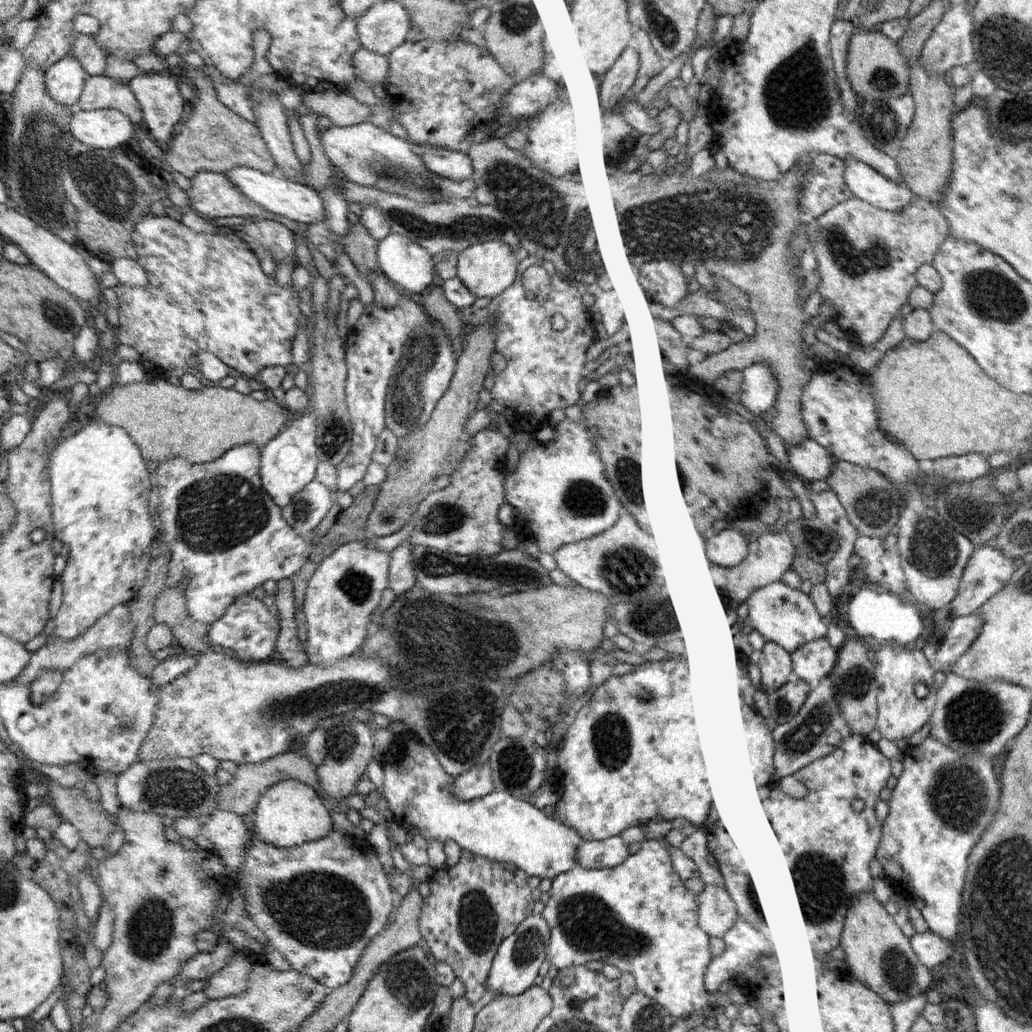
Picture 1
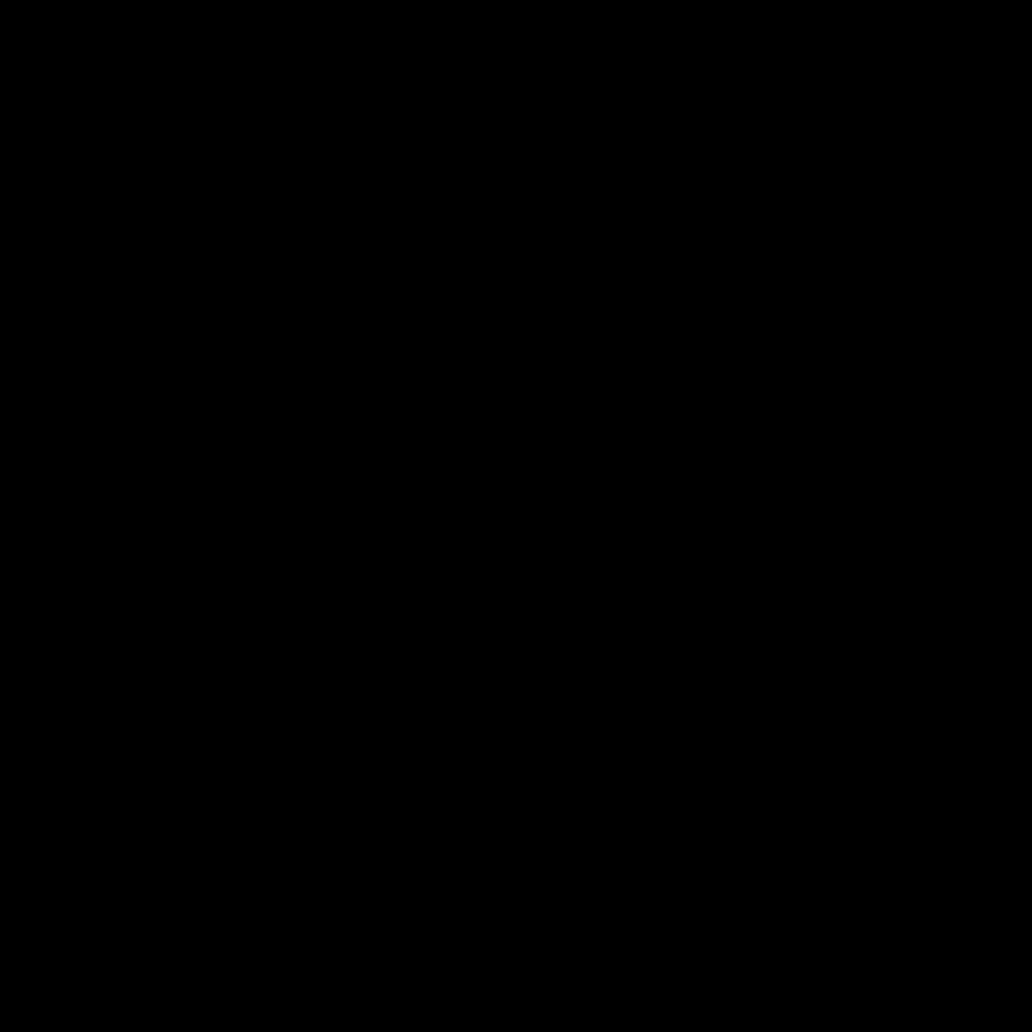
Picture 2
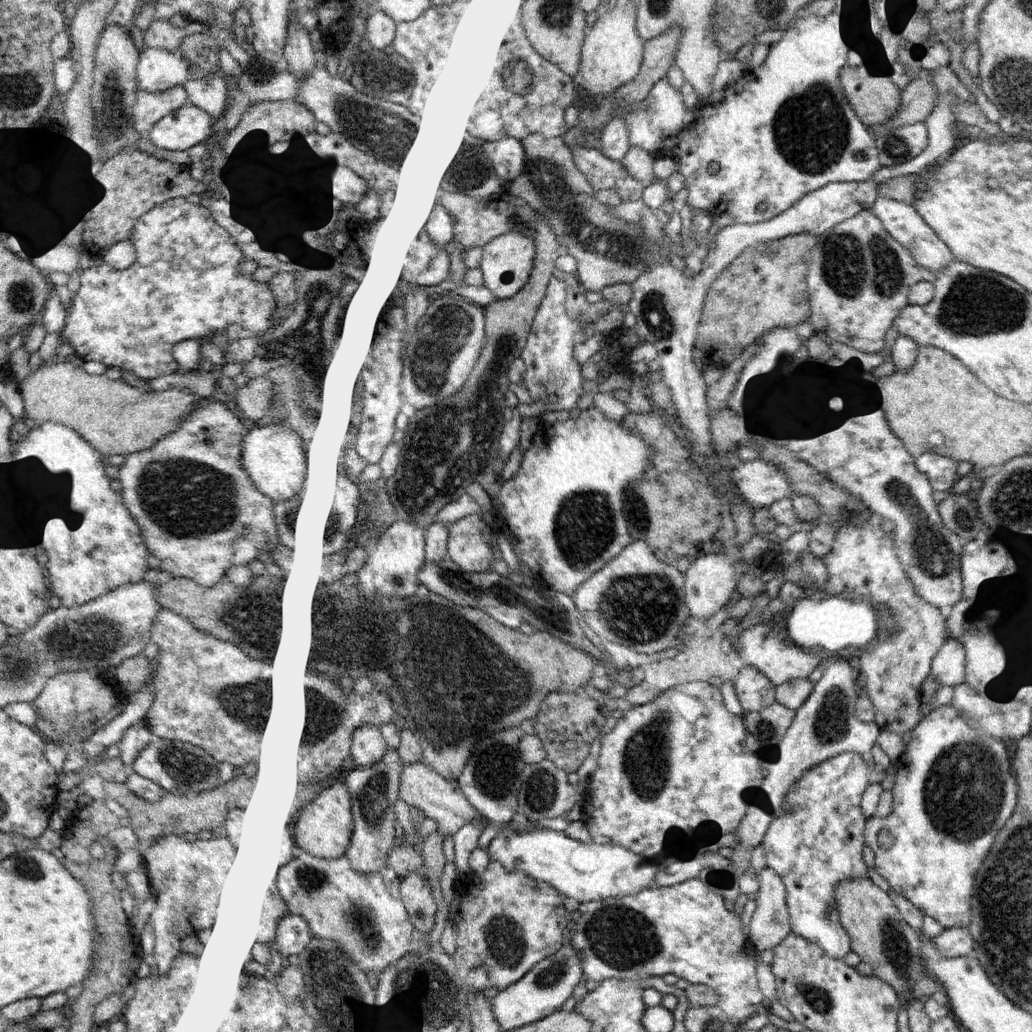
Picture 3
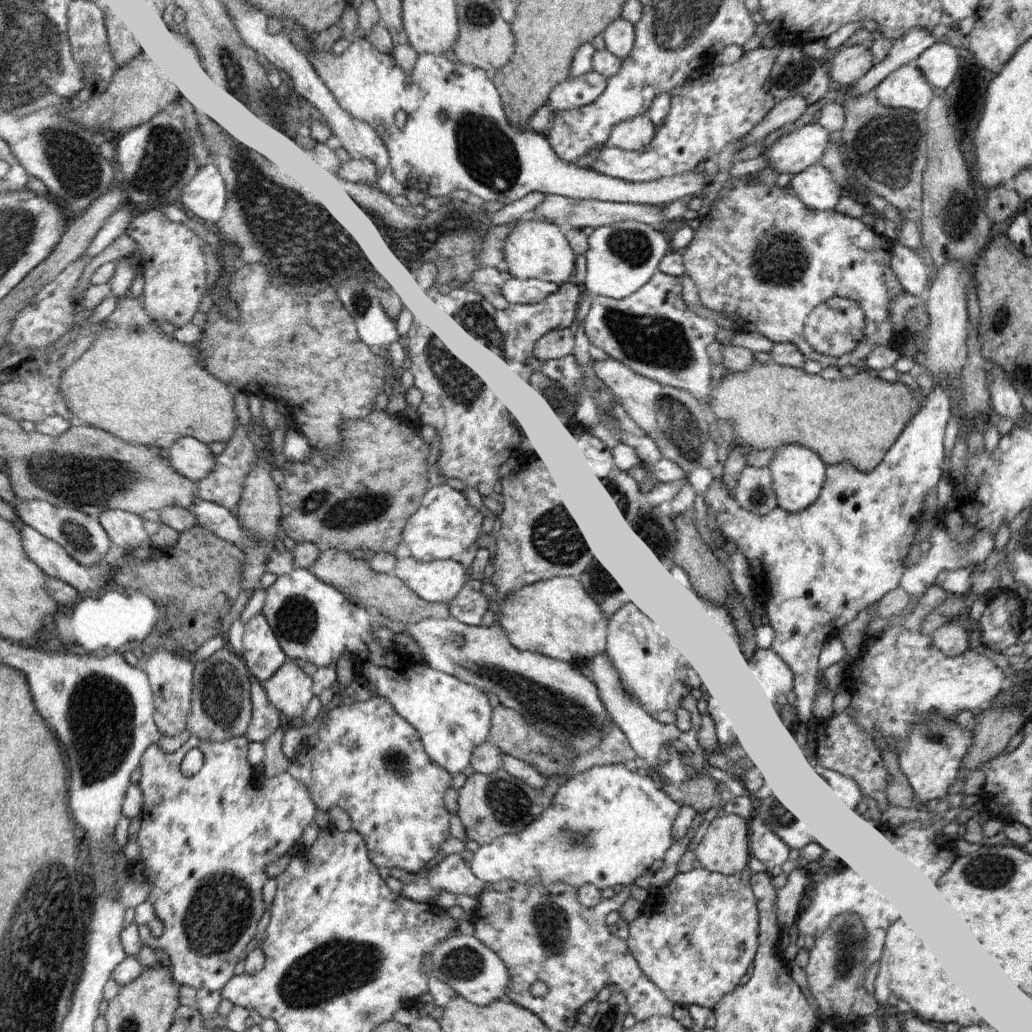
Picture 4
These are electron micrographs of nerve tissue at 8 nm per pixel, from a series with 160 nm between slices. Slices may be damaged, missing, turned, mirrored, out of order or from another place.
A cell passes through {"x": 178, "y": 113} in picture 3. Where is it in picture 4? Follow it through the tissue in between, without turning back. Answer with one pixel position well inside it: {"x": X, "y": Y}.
{"x": 905, "y": 88}

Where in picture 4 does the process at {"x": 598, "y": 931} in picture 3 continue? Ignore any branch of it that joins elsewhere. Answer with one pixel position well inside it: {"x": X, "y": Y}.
{"x": 343, "y": 952}

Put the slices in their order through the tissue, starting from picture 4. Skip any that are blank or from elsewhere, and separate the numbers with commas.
4, 1, 3

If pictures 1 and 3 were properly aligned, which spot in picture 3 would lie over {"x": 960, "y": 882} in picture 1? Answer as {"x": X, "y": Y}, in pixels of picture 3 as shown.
{"x": 962, "y": 885}

